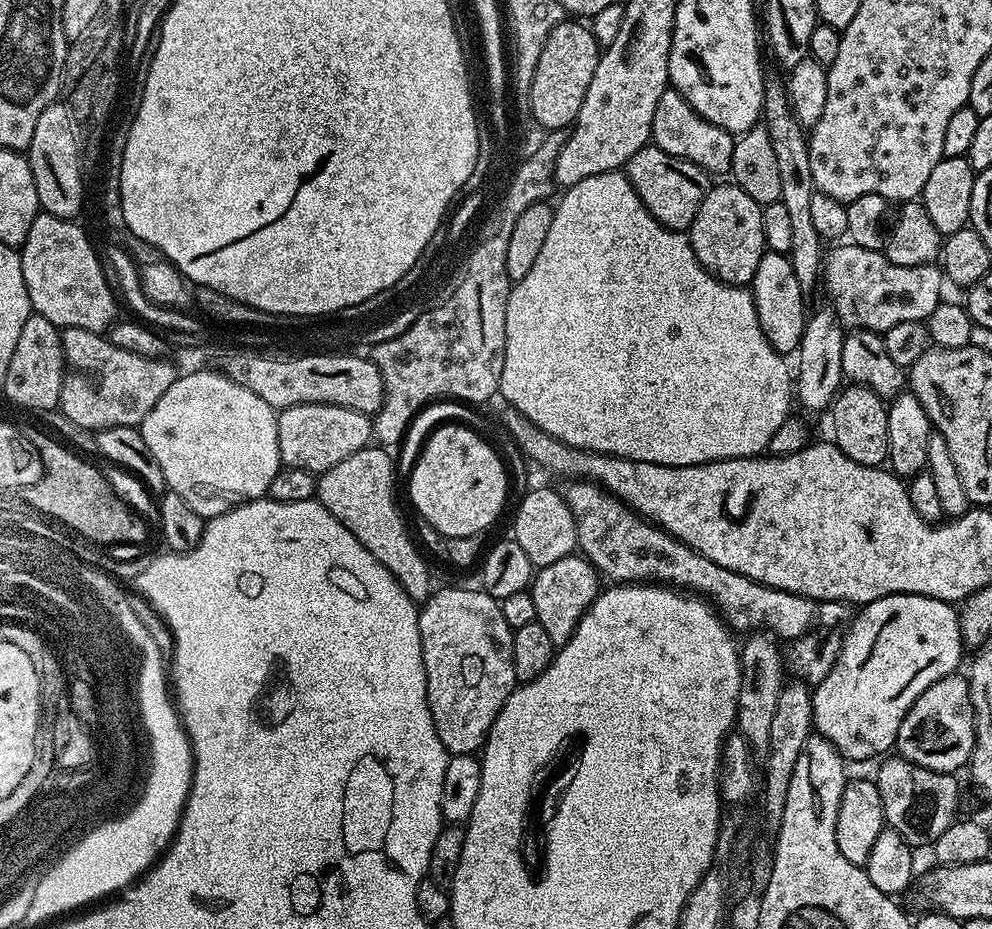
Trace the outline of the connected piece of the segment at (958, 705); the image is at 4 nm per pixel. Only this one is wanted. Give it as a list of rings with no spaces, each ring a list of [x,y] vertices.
[[[953,674],[934,682],[910,706],[896,735],[895,751],[926,770],[956,774],[971,761],[975,741],[976,715],[972,712],[968,681],[963,675]]]

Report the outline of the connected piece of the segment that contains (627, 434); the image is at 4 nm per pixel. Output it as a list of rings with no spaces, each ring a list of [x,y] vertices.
[[[623,171],[603,172],[582,178],[567,190],[569,192],[561,198],[560,205],[555,205],[546,242],[530,271],[568,272],[568,276],[580,276],[580,272],[600,272],[600,308],[596,308],[596,324],[588,320],[588,316],[592,316],[592,308],[588,308],[588,300],[592,300],[592,296],[588,296],[588,292],[584,292],[584,308],[568,304],[568,308],[552,308],[552,312],[548,312],[548,316],[552,316],[552,320],[548,320],[548,324],[552,324],[548,332],[552,332],[552,348],[556,348],[556,352],[552,352],[552,356],[556,356],[552,364],[568,364],[568,372],[572,372],[572,376],[584,368],[584,380],[588,380],[588,372],[592,372],[592,344],[596,344],[596,364],[600,364],[600,404],[520,404],[516,411],[564,444],[634,462],[654,462],[658,466],[698,466],[706,462],[761,455],[767,449],[770,438],[793,411],[794,372],[790,364],[784,361],[787,359],[776,352],[774,346],[770,346],[766,334],[762,332],[751,291],[744,286],[723,284],[718,277],[711,276],[698,262],[687,231],[675,232],[663,228],[652,217],[650,210],[646,210],[642,198],[638,198],[634,186]]]

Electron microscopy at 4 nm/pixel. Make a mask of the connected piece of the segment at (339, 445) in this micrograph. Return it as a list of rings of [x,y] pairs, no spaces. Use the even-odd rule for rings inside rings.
[[[299,404],[285,408],[277,415],[277,428],[283,463],[313,474],[338,466],[342,458],[350,458],[350,454],[369,447],[374,440],[369,413],[333,404]]]

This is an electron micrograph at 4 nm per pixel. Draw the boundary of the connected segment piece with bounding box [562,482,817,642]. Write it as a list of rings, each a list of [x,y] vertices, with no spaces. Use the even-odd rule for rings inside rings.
[[[568,482],[562,488],[566,506],[570,506],[570,514],[574,514],[574,526],[579,551],[585,560],[589,560],[601,577],[612,582],[667,582],[684,590],[691,590],[701,597],[707,598],[718,609],[723,621],[733,633],[751,633],[753,630],[769,630],[781,641],[791,642],[805,636],[816,622],[817,601],[799,596],[793,592],[783,592],[777,588],[767,588],[764,584],[754,582],[742,574],[734,574],[734,570],[726,570],[726,566],[718,566],[718,562],[710,562],[698,550],[686,546],[678,538],[674,538],[664,528],[653,524],[633,512],[623,500],[612,496],[599,484],[587,482]]]

